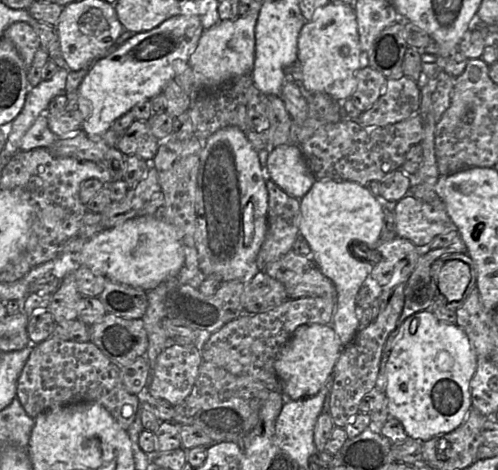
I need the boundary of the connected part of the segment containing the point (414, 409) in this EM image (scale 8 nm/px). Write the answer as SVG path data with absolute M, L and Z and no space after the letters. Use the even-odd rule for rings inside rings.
M429 310L412 314L403 322L386 364L385 394L389 416L401 422L408 438L417 441L424 442L453 431L472 407L470 381L477 363L477 355L467 334L456 323L443 322Z

